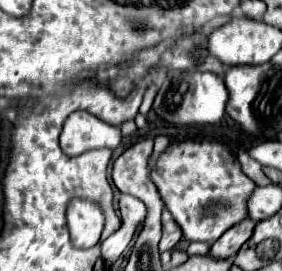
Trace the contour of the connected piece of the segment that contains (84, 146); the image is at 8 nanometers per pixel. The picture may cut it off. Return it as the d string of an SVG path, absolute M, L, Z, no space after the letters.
M75 111L63 125L61 149L67 155L81 155L91 149L117 149L121 145L121 131L103 123L85 111Z

